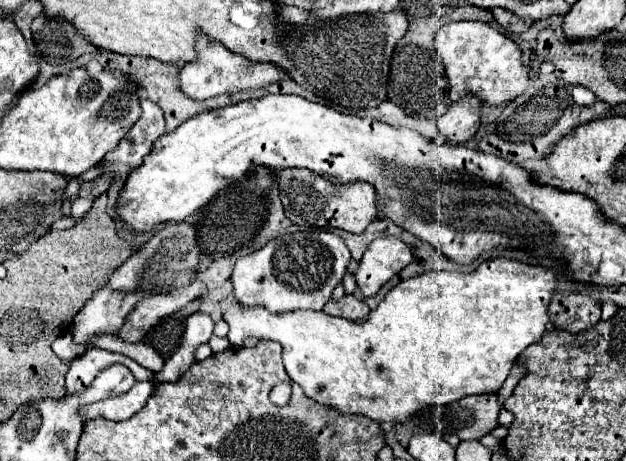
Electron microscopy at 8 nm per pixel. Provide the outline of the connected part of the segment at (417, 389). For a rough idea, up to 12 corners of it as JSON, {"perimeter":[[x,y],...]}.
{"perimeter":[[559,272],[399,282],[365,324],[231,302],[309,398],[375,422],[497,392]]}

